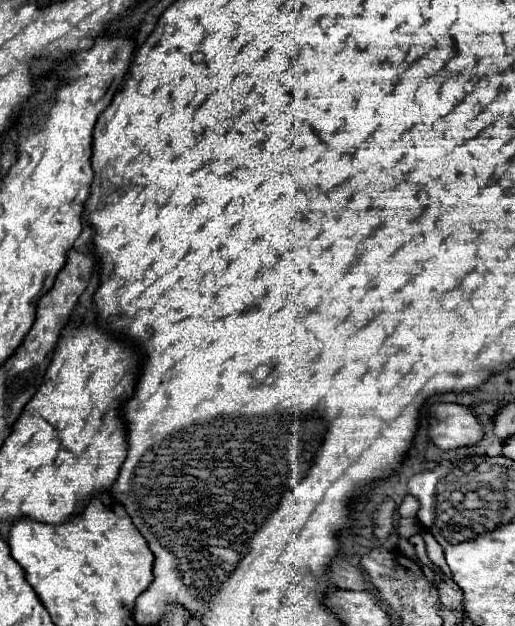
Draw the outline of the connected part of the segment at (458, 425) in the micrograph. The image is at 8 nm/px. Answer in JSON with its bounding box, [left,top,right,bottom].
[429,404,483,450]

